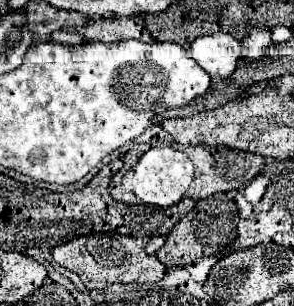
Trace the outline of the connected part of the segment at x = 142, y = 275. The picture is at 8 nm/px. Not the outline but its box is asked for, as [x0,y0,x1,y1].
[51,232,167,290]

